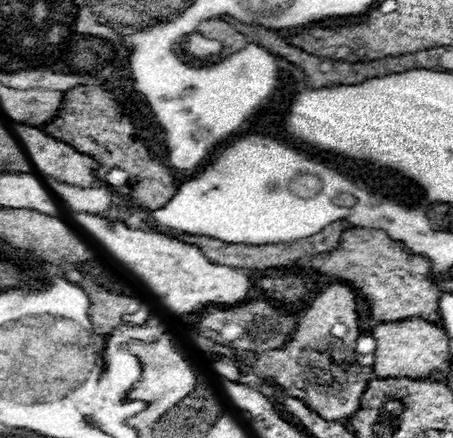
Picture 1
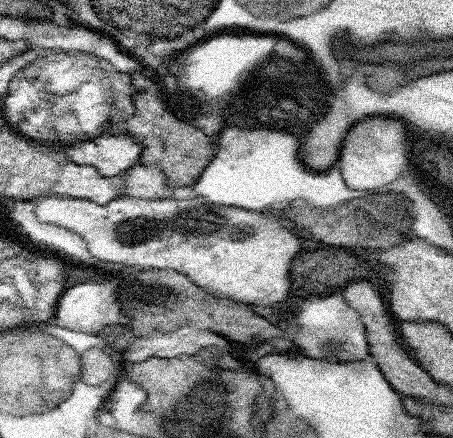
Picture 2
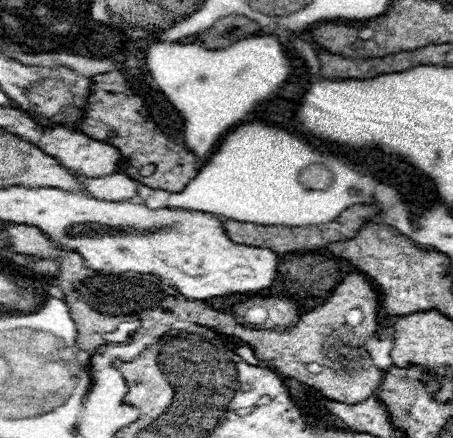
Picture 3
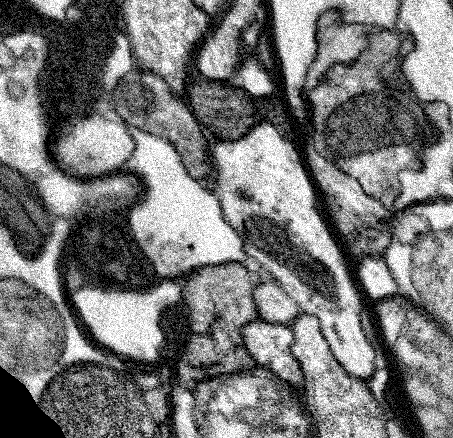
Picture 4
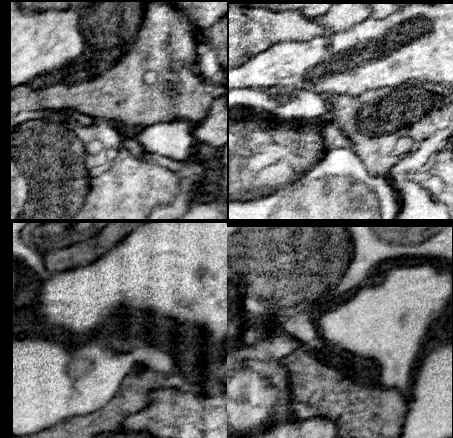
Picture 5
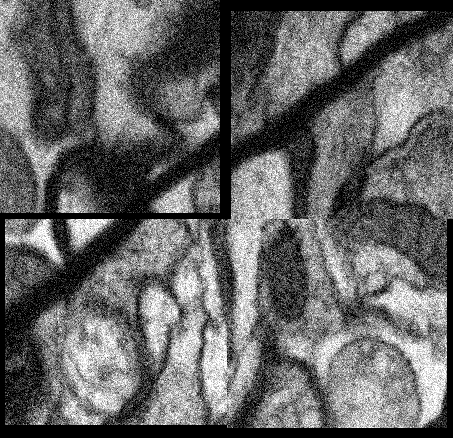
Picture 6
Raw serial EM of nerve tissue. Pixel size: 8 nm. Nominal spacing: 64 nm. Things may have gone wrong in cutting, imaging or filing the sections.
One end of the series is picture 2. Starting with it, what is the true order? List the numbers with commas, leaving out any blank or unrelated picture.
2, 4, 6, 5, 3, 1

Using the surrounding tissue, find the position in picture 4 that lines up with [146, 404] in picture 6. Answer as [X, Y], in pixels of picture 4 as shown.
[315, 425]

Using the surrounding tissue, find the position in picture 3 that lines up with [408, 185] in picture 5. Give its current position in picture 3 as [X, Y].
[114, 369]

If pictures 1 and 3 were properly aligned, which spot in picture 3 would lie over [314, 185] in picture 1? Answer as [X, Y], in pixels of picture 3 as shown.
[323, 177]

